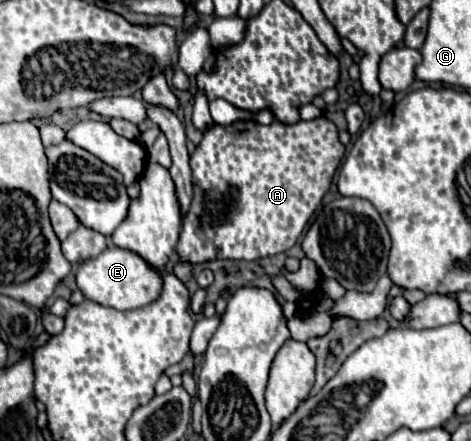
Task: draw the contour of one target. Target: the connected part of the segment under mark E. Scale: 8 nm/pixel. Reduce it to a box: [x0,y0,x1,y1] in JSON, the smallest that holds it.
[76,247,162,309]

